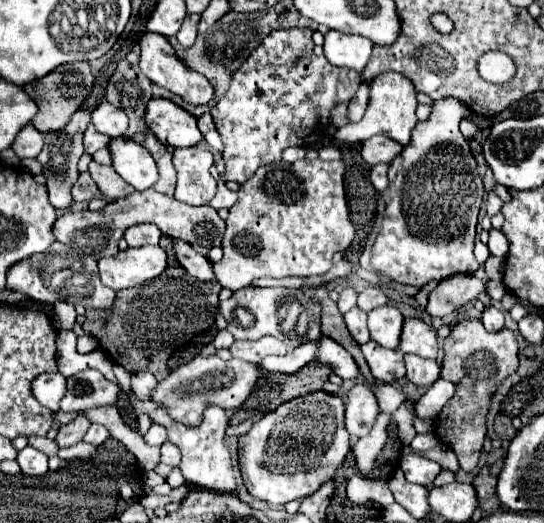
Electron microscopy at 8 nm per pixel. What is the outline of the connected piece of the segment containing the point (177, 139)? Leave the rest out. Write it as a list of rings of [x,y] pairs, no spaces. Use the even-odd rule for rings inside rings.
[[[152,98],[146,108],[146,126],[168,148],[196,146],[204,136],[196,126],[196,118],[170,100]]]

